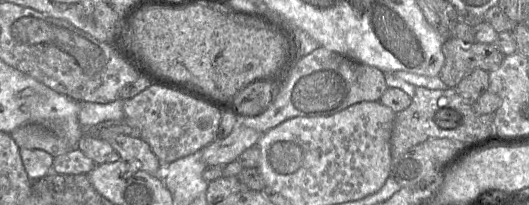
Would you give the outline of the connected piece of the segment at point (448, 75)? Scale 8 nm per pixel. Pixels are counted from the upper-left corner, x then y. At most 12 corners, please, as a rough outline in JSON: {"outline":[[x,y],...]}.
{"outline":[[444,41],[438,77],[450,88],[505,57],[493,44]]}

